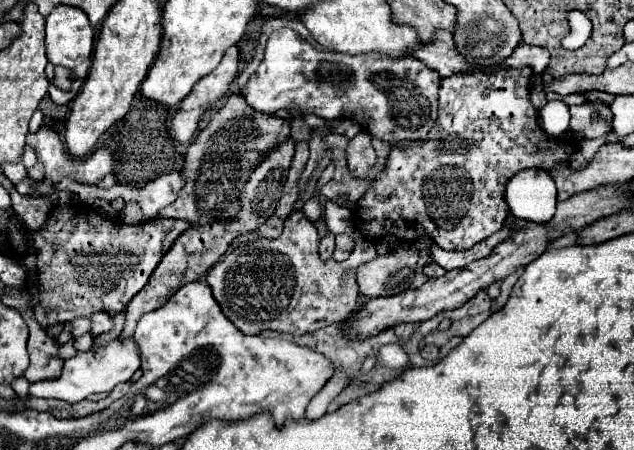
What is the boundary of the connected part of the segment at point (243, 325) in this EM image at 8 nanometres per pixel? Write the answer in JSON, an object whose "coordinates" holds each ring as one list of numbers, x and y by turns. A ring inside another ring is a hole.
{"coordinates":[[293,211,283,227,281,237,265,239,265,237,249,237,249,241,235,243,225,257,213,265,207,273,207,283,213,291,213,297,223,309,223,315,245,335,259,335,261,331,283,331,293,335,303,335,327,327,331,323,341,323,349,317,353,309,357,309,357,283,355,269,378,256,373,243,357,245,347,261,321,261,319,259,319,233,315,225,305,217,303,211]]}

